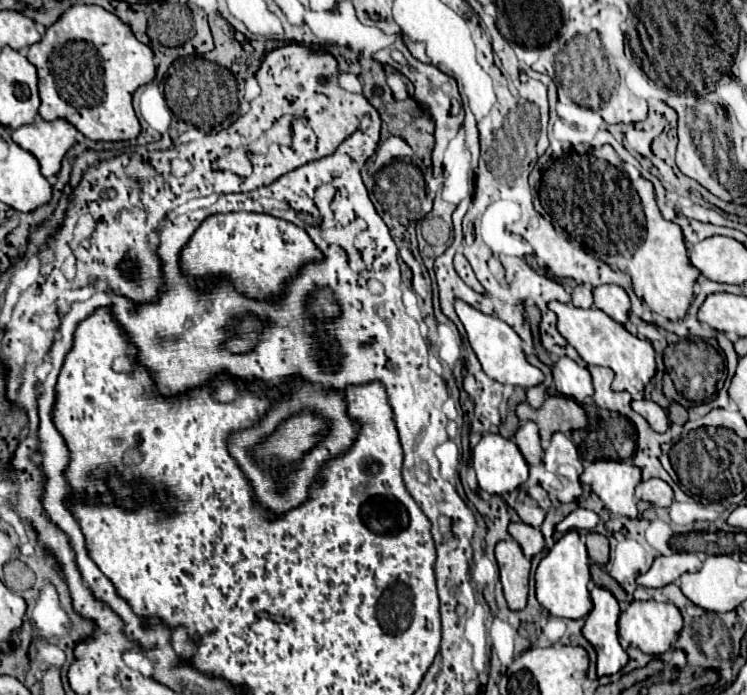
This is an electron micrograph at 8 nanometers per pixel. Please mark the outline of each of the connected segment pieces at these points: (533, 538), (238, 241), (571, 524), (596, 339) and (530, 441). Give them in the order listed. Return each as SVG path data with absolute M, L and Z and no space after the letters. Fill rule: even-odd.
M521 521L511 523L509 525L509 533L521 545L521 549L523 549L523 553L525 553L527 559L531 559L533 555L537 555L543 549L543 545L545 545L543 533L539 529L535 529L535 527L531 527L531 525L521 523Z
M227 213L227 215L213 215L213 217L209 217L207 221L203 221L203 225L195 231L195 235L191 237L191 241L189 241L187 247L183 249L181 267L183 267L185 273L191 273L193 277L197 277L197 279L199 279L199 285L203 285L201 279L205 279L205 277L209 277L209 275L227 275L227 277L235 283L235 287L237 287L239 291L247 293L249 297L255 297L255 299L269 299L271 295L281 293L283 287L285 287L285 281L287 281L299 267L303 267L307 261L313 261L313 259L323 259L323 255L321 255L321 251L315 247L315 243L311 241L311 237L305 233L305 229L301 229L301 227L289 223L289 221L283 221L283 219L277 219L277 217L269 217L269 215L259 215L259 213Z
M577 507L557 525L557 531L573 531L573 529L593 529L599 521L598 515L588 509Z
M551 301L549 309L557 313L559 323L557 329L559 333L567 339L569 345L577 349L581 359L587 365L601 365L609 367L615 371L615 381L613 381L613 391L629 391L629 393L641 393L645 385L653 379L655 375L655 351L651 341L639 339L631 335L621 323L613 321L607 313L601 309L589 307L589 309L579 309L571 303L559 303Z
M531 421L523 423L517 431L517 435L513 437L513 441L517 443L517 447L521 449L523 457L527 459L529 465L539 465L541 457L543 457L543 449L541 449L541 441L539 441L539 429L537 425L533 425Z

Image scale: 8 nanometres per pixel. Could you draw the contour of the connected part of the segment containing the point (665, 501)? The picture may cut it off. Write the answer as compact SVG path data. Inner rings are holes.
M649 479L637 485L635 497L659 507L669 507L673 503L673 489L663 479Z

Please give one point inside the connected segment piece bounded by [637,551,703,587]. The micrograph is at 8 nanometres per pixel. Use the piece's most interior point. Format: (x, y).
(665, 570)

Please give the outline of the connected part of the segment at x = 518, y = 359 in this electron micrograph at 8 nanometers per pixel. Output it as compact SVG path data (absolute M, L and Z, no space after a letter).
M461 299L455 301L455 311L457 311L461 323L465 325L467 339L469 339L469 343L471 343L477 359L481 361L483 371L485 371L491 379L499 381L501 385L513 385L513 387L519 385L519 387L523 387L523 389L529 389L529 387L535 387L535 385L543 383L545 377L543 377L541 369L533 367L533 365L527 361L527 357L525 357L525 353L523 353L523 349L521 349L521 345L523 345L521 337L519 337L505 321L501 321L501 319L497 319L497 317L493 317L493 315L485 315L485 313L481 313L479 309L471 307L469 303L465 303L465 301L461 301Z

